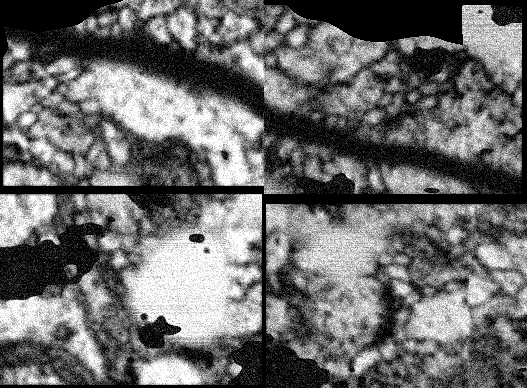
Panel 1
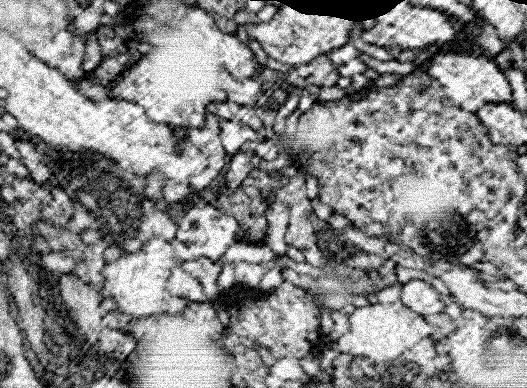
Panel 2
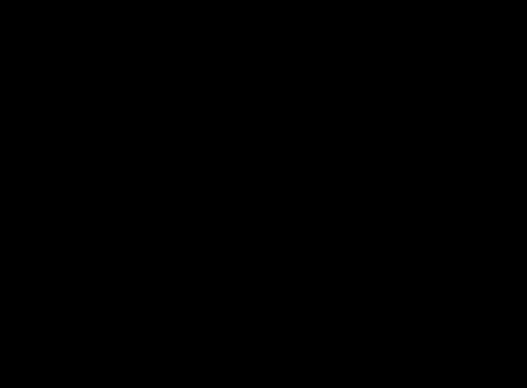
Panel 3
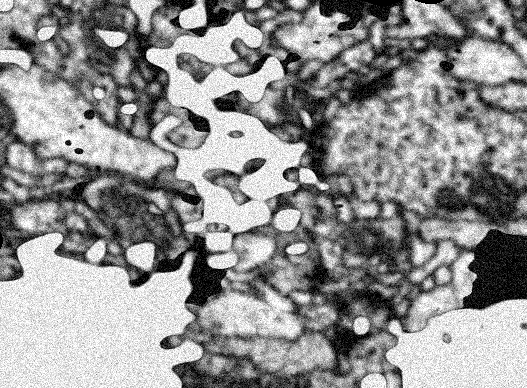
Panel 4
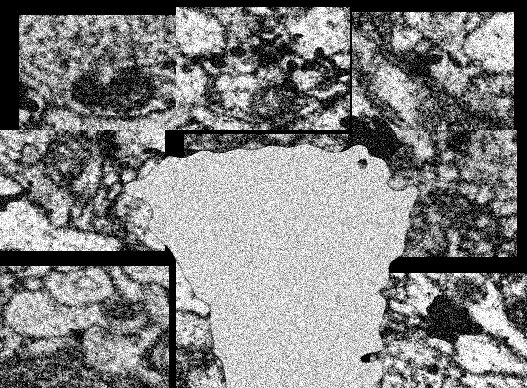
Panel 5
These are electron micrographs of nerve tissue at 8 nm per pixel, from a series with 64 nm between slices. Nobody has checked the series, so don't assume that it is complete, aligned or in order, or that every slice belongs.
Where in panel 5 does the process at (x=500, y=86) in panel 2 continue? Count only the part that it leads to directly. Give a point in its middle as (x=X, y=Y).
(x=477, y=354)

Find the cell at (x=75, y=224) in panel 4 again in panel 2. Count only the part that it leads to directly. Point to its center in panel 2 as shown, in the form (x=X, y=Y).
(x=14, y=167)

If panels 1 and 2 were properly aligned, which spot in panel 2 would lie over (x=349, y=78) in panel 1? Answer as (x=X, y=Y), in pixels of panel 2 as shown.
(x=309, y=58)

